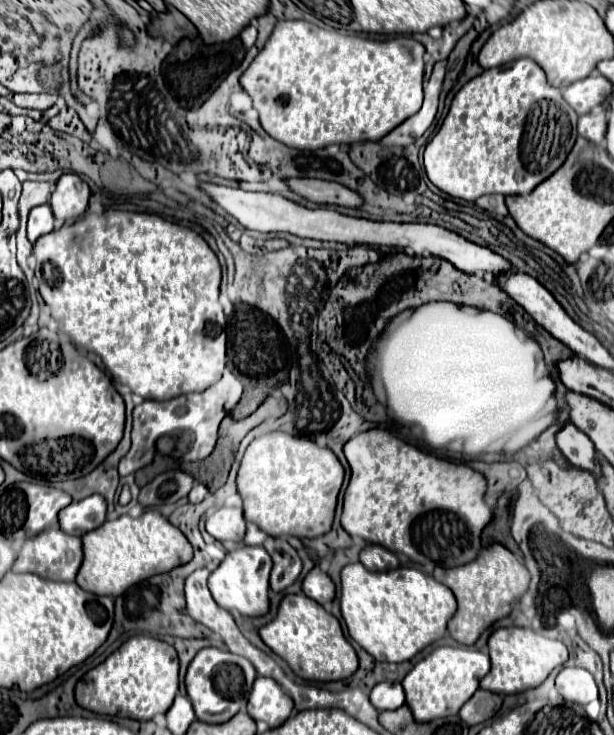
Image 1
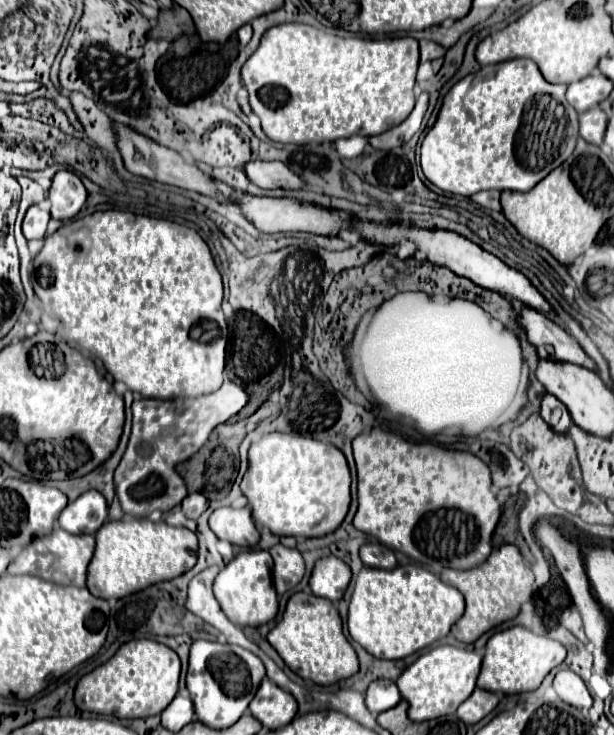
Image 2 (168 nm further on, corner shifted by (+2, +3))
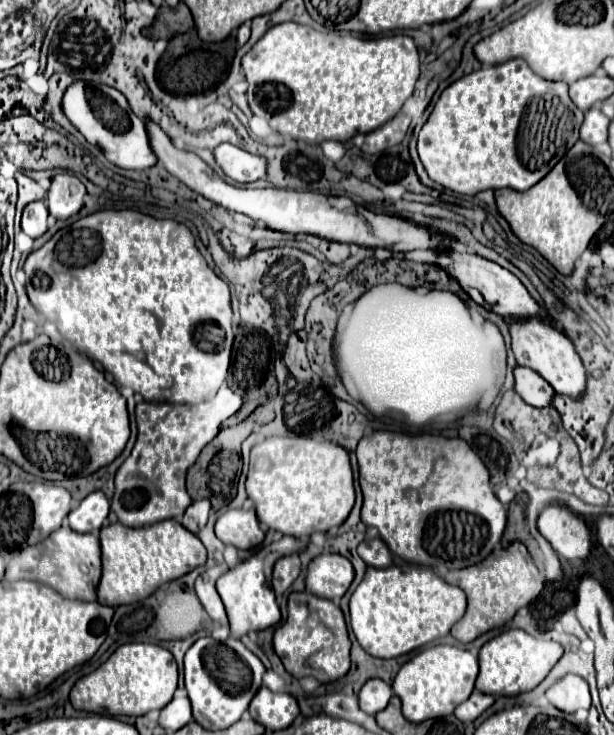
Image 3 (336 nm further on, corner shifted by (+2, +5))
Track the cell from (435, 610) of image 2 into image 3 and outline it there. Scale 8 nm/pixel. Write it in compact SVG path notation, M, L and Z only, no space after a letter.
M403 563L403 565L391 565L387 569L367 567L363 581L357 585L357 589L351 595L351 629L359 641L359 645L373 657L399 657L413 649L423 647L425 643L431 643L439 637L445 637L449 629L463 617L465 613L465 593L459 587L453 587L445 583L439 575L435 575L429 567Z

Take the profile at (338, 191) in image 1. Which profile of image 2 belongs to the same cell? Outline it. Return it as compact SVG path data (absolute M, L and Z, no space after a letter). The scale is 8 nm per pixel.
M249 161L243 173L261 189L301 189L303 181L281 161Z

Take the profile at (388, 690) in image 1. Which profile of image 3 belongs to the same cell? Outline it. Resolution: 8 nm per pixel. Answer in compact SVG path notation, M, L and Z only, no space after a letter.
M369 679L359 693L359 707L363 707L363 711L375 715L387 707L391 697L393 697L393 691L391 691L389 683L385 683L383 679Z

